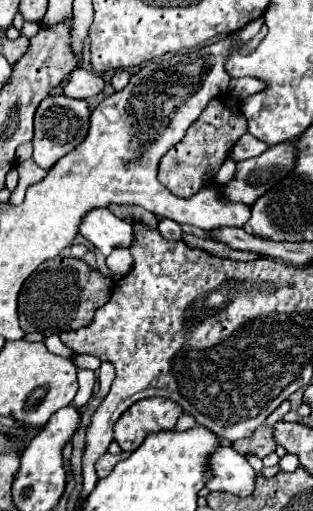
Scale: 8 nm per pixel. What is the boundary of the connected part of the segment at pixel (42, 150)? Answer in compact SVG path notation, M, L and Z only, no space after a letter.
M66 95L44 99L36 109L36 117L34 117L34 139L32 139L34 161L42 169L48 169L56 163L56 159L64 157L74 147L78 147L88 133L88 117L90 117L90 109L86 101L70 99Z

